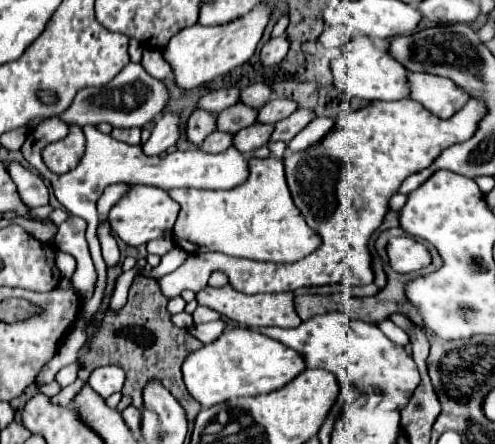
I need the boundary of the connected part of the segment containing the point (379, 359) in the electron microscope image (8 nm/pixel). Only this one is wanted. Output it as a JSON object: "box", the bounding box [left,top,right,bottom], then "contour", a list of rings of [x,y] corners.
{"box":[252,312,420,410],"contour":[[[326,312],[318,314],[310,320],[304,320],[296,328],[252,328],[260,334],[266,334],[284,346],[300,352],[306,362],[306,368],[326,368],[336,374],[340,384],[338,406],[346,406],[346,398],[354,392],[360,398],[378,398],[378,402],[386,404],[392,410],[402,410],[414,388],[420,382],[418,368],[414,360],[406,354],[402,346],[390,342],[376,324],[368,324],[362,320],[348,318],[342,312]]]}

